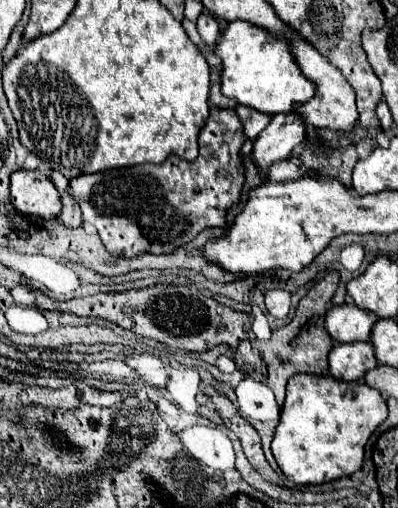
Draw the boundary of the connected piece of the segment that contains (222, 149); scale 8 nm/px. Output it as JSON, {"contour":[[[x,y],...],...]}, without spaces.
{"contour":[[[211,108],[211,116],[199,136],[199,158],[195,162],[185,162],[177,156],[169,156],[163,164],[139,164],[119,170],[107,170],[97,174],[83,174],[69,180],[69,194],[79,202],[83,212],[83,222],[93,224],[101,236],[103,246],[119,256],[133,258],[143,252],[151,254],[171,254],[179,246],[189,244],[207,226],[225,226],[227,210],[237,204],[243,186],[243,164],[239,150],[247,138],[235,110]]]}

